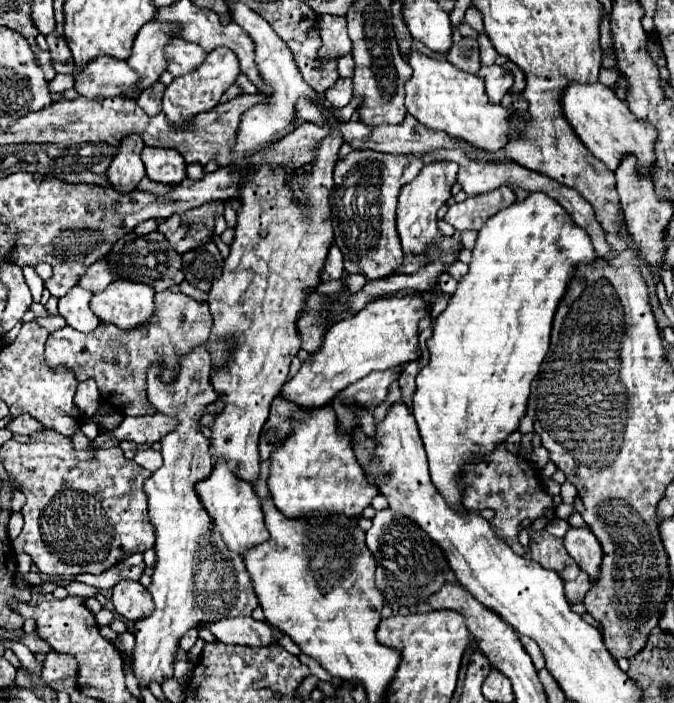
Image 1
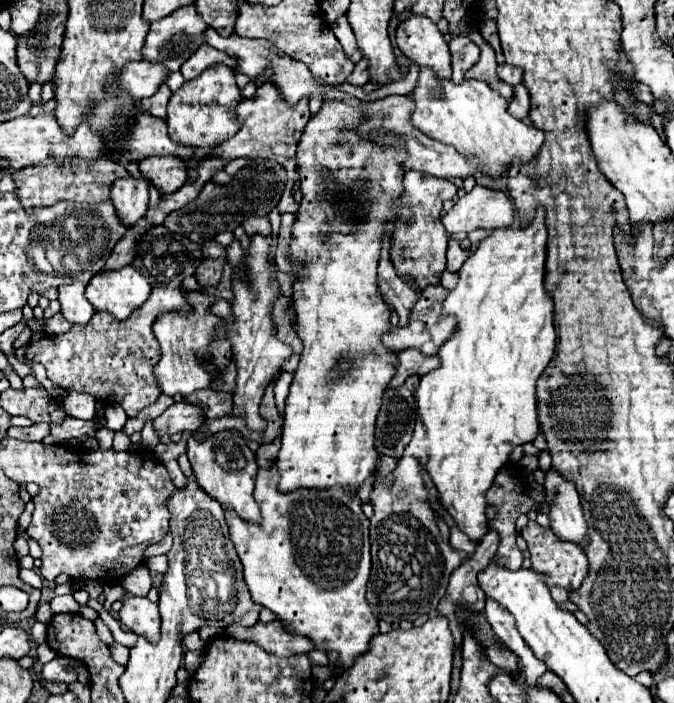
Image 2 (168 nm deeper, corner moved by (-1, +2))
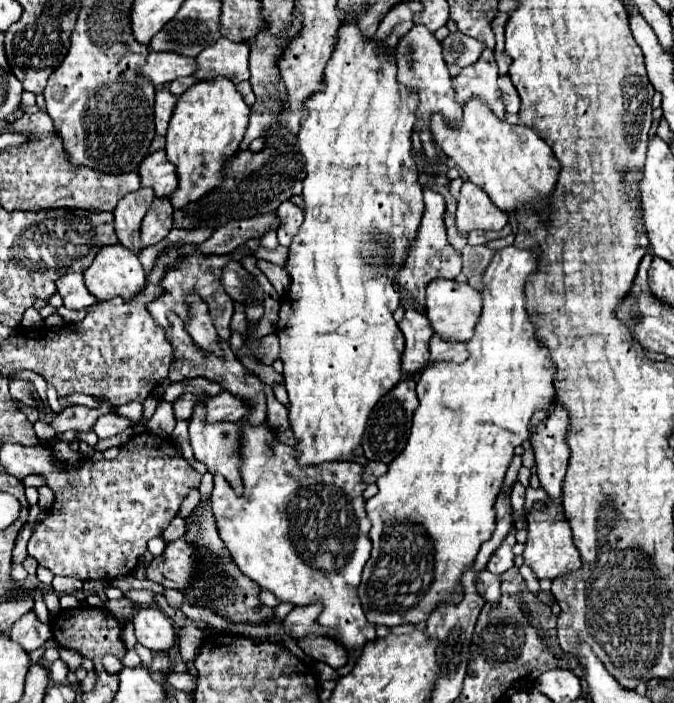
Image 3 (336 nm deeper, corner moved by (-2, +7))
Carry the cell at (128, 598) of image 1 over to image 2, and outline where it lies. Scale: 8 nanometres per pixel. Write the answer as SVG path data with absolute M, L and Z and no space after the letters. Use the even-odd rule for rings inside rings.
M127 595L119 611L119 619L135 635L147 637L147 641L159 641L161 637L161 619L157 603L151 603L147 597Z

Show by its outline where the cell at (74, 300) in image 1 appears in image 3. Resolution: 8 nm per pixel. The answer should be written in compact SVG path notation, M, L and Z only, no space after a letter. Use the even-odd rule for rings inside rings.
M64 274L56 280L56 286L64 300L64 306L70 310L82 310L96 302L96 298L84 286L82 274Z

